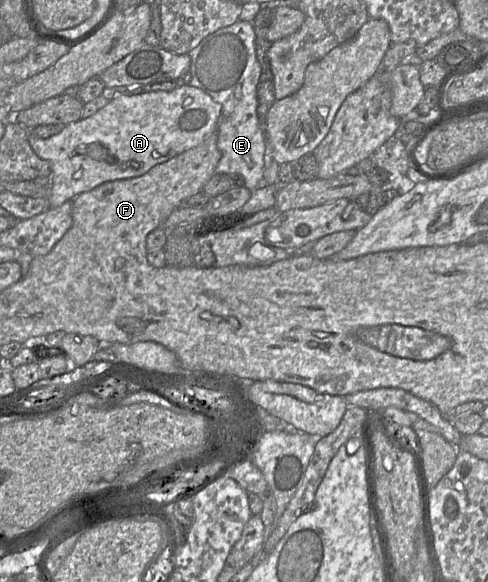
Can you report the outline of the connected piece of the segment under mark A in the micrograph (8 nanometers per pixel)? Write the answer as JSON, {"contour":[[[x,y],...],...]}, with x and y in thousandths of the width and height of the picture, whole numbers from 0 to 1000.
{"contour":[[[371,146],[350,156],[238,165],[186,201],[141,211],[125,227],[96,239],[61,229],[57,241],[64,254],[105,285],[105,320],[96,340],[100,356],[125,354],[211,314],[295,301],[316,285],[404,253],[424,235],[445,229],[453,196],[455,180],[424,160],[389,146]]]}

